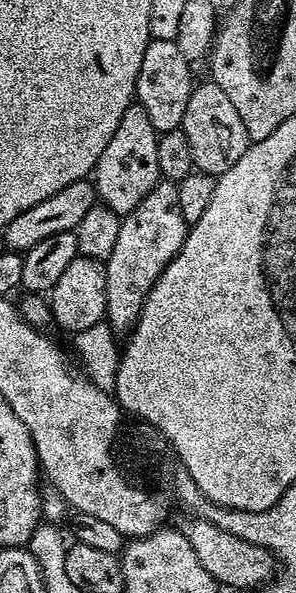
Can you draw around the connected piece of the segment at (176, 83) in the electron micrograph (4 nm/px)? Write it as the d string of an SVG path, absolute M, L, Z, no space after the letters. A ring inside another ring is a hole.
M150 40L146 44L144 57L140 59L140 69L134 87L136 104L144 115L148 117L148 123L156 132L167 133L181 126L184 119L184 107L188 107L192 80L190 81L191 62L180 55L180 47L176 47L172 41Z

